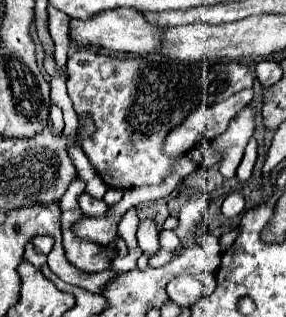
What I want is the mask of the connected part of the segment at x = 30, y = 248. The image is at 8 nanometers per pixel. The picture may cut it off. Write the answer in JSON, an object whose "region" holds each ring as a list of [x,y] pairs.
{"region":[[[28,242],[25,246],[24,258],[38,269],[47,263],[47,257],[43,254],[39,254],[31,242]]]}

